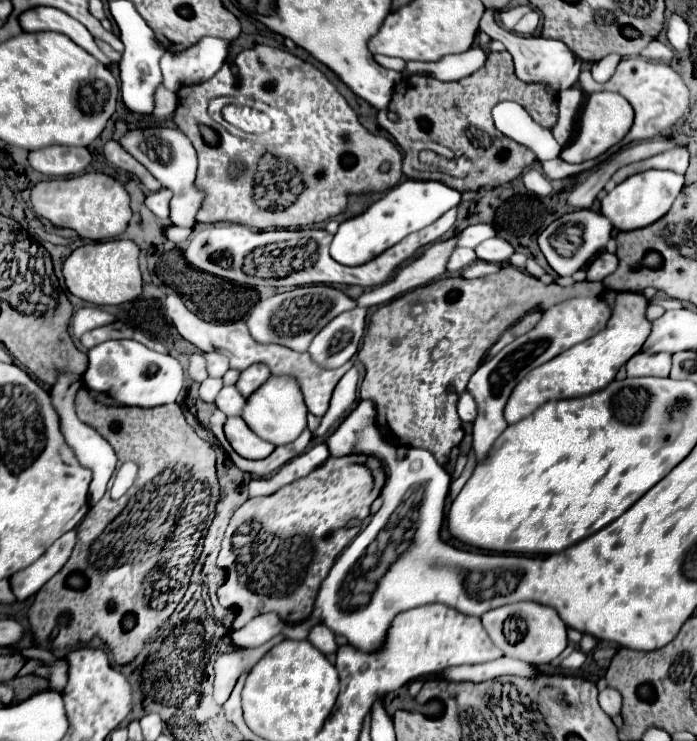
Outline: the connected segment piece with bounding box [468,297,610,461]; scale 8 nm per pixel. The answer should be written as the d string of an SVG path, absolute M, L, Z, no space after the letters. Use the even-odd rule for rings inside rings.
M578 297L566 303L558 303L542 313L540 323L522 337L516 337L510 345L506 345L496 357L488 359L470 379L468 391L474 395L478 403L478 419L474 421L474 453L476 461L482 461L488 451L492 449L498 435L508 427L504 419L504 405L516 387L516 383L528 375L532 369L540 367L542 363L554 359L562 351L594 337L598 331L606 327L610 319L610 307L604 303L602 297Z

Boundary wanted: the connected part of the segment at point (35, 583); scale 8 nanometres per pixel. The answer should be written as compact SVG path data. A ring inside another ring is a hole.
M68 531L34 565L18 571L10 579L14 595L26 599L28 595L38 593L42 585L64 567L74 549L74 543L76 543L76 531Z

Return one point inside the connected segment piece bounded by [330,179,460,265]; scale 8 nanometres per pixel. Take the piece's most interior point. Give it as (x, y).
(412, 205)

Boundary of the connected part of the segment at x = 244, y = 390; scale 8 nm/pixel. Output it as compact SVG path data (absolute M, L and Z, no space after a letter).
M262 363L252 365L252 367L248 367L246 371L242 371L242 375L240 375L238 383L236 383L236 389L238 389L244 397L250 397L258 387L262 387L262 383L268 381L270 375L272 375L272 373L270 373L270 369L268 369L266 365L262 365Z

